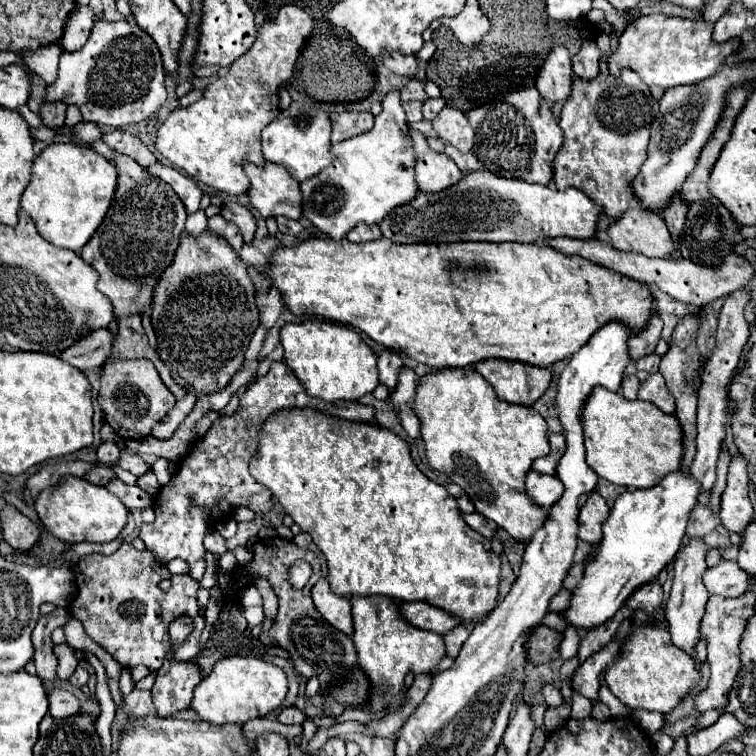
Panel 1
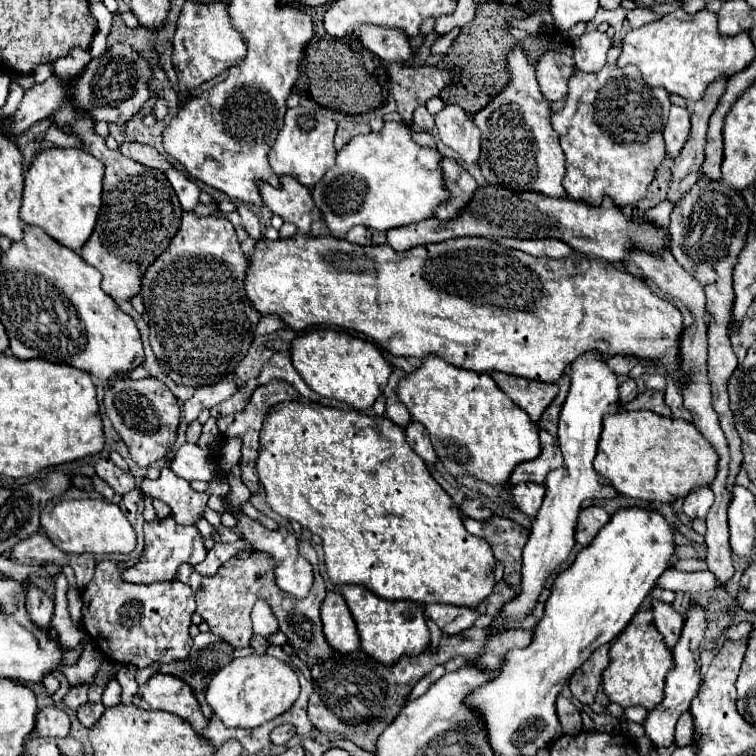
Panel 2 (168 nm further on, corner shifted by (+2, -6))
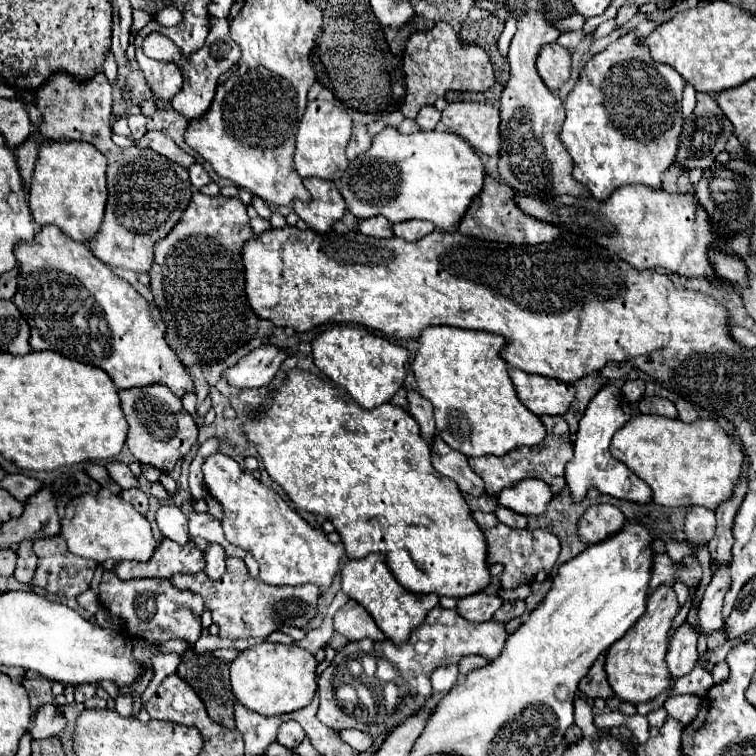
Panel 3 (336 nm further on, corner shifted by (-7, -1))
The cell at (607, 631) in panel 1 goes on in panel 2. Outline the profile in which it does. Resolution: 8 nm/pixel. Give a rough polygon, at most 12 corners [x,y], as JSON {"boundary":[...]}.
{"boundary":[[609,644],[597,648],[569,678],[581,704],[595,700],[609,666]]}

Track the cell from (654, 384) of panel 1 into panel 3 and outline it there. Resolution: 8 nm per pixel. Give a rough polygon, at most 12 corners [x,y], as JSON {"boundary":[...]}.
{"boundary":[[660,397],[638,401],[640,413],[678,417],[674,403]]}

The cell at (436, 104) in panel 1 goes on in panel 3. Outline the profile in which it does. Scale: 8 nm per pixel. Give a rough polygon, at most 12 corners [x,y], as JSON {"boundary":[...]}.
{"boundary":[[422,107],[416,123],[422,131],[432,131],[440,121],[440,111]]}

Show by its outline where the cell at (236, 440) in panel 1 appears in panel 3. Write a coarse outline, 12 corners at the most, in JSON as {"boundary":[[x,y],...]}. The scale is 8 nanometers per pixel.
{"boundary":[[164,539],[150,563],[120,561],[120,579],[198,573],[204,553],[190,541]]}

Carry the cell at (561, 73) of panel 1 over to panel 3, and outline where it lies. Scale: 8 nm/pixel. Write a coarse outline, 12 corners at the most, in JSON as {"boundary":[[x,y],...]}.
{"boundary":[[558,43],[544,45],[536,69],[554,91],[570,77],[572,55]]}

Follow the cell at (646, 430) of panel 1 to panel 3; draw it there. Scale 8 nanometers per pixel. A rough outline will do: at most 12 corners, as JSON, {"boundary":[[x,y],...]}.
{"boundary":[[632,417],[612,439],[666,507],[716,511],[744,449],[714,419]]}

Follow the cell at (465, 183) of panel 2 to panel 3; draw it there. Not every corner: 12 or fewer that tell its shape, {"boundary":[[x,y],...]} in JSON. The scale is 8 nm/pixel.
{"boundary":[[486,177],[458,231],[536,245],[558,227],[524,213],[510,185]]}

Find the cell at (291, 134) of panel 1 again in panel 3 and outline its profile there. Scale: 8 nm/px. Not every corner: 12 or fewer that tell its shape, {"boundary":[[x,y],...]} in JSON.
{"boundary":[[310,101],[296,133],[298,175],[338,181],[352,119]]}

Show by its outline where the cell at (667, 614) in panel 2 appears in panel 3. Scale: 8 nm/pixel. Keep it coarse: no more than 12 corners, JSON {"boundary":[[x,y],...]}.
{"boundary":[[694,627],[676,629],[668,669],[676,679],[688,675],[698,661]]}

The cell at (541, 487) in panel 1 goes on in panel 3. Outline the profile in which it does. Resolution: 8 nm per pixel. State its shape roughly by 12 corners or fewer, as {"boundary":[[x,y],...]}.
{"boundary":[[522,479],[496,495],[498,505],[540,515],[552,493],[544,481]]}

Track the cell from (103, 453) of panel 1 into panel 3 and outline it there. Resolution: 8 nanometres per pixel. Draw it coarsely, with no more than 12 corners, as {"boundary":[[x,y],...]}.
{"boundary":[[110,461],[108,475],[122,487],[138,487],[126,463]]}

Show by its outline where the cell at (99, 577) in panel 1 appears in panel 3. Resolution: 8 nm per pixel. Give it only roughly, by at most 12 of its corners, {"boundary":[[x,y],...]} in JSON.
{"boundary":[[104,571],[98,597],[130,637],[202,633],[202,599],[170,579]]}

